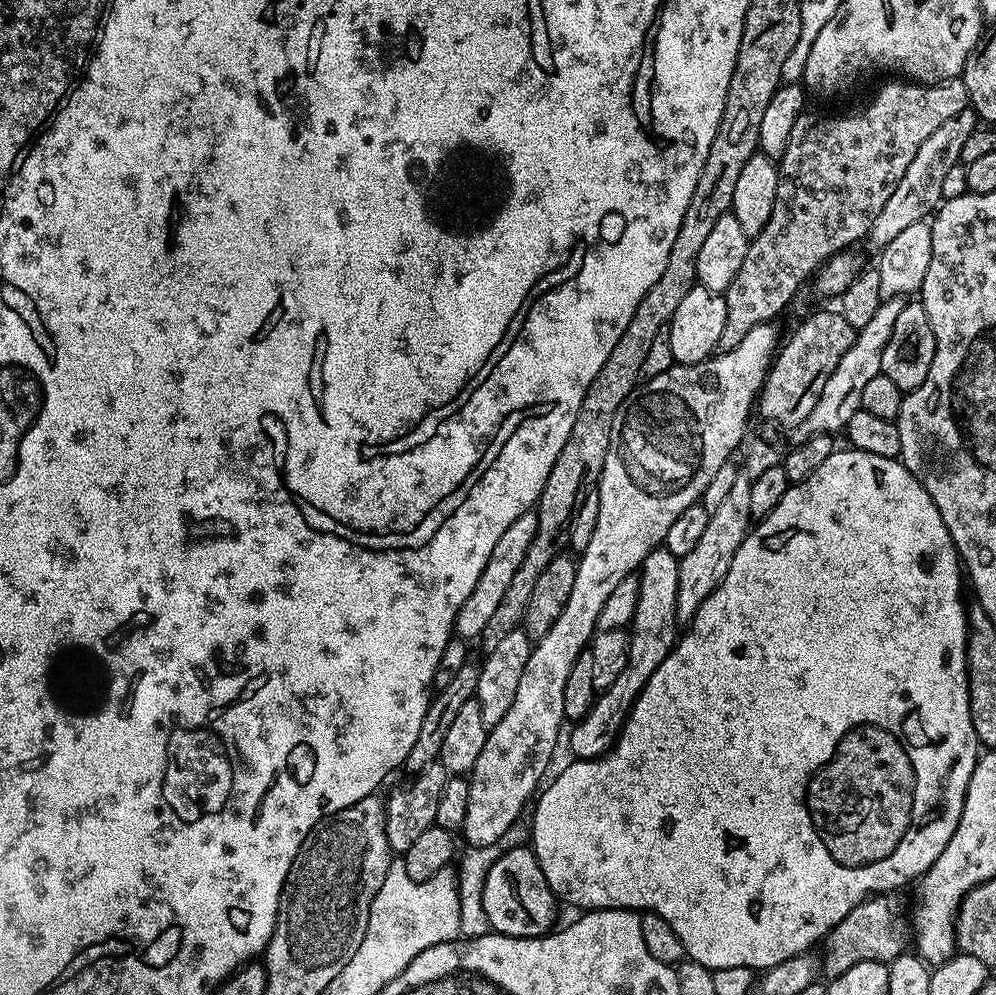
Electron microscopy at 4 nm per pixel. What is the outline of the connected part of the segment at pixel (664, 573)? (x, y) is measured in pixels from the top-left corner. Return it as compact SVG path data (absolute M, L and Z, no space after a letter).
M658 547L644 560L638 569L640 589L638 590L638 610L634 610L634 618L630 625L628 657L626 666L622 666L622 674L603 685L600 697L592 704L592 709L577 722L568 736L568 748L578 760L594 760L611 752L612 745L620 737L620 729L624 727L628 716L632 713L634 702L642 694L646 682L666 662L672 653L672 647L678 639L678 621L676 619L676 599L678 598L678 566L680 561L666 547Z

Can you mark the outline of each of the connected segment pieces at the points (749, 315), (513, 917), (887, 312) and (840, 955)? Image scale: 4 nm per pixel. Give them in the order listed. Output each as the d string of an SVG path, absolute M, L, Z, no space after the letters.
M963 79L942 80L939 84L900 83L904 84L882 85L877 90L876 97L861 112L856 112L853 116L811 116L811 114L805 114L798 118L798 122L794 122L794 130L790 130L790 138L784 155L778 161L780 181L778 182L778 198L774 202L774 214L770 214L770 222L766 222L766 226L760 233L751 237L746 250L746 258L742 261L742 270L738 270L738 274L734 274L734 282L730 282L728 291L723 293L726 302L726 326L722 326L720 352L734 350L734 346L738 346L738 342L742 342L742 338L746 338L746 334L750 334L750 330L754 330L754 326L775 321L777 319L775 316L795 298L796 291L807 280L809 283L831 256L835 256L837 252L851 249L855 240L863 241L872 228L874 218L878 218L878 214L886 206L886 201L890 199L890 194L894 194L894 186L898 186L898 182L902 182L902 178L906 174L906 166L910 166L910 162L914 162L914 154L918 154L918 146L922 146L922 142L926 142L926 138L930 138L930 134L934 134L934 130L938 130L938 126L942 126L942 122L950 122L950 118L954 118L959 112L963 112L969 107L968 91Z
M531 847L501 851L496 860L488 866L486 886L481 888L480 897L486 905L488 927L493 932L501 932L503 936L542 936L553 931L555 924L552 923L556 920L558 897L552 892L550 882L546 882L546 874L542 874L542 866Z
M889 296L880 301L873 320L867 326L859 328L850 350L842 354L834 374L826 378L826 386L822 386L822 394L818 394L814 410L810 410L810 414L806 414L806 418L802 418L798 426L791 428L793 445L806 442L815 436L843 433L847 429L850 418L854 418L854 414L860 411L862 390L872 379L881 375L882 350L886 350L886 342L890 342L890 334L894 334L894 318L902 314L905 303L905 297L902 296Z
M877 894L864 900L838 926L828 933L823 941L822 972L828 978L846 974L850 966L858 966L858 962L882 962L891 964L898 957L905 955L910 944L910 924L906 919L906 908L900 905L899 895Z

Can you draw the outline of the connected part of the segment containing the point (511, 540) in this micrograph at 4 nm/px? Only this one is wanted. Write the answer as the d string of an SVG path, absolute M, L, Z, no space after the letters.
M535 511L522 514L518 522L513 522L498 538L498 546L494 546L490 554L490 562L486 562L486 570L482 570L482 578L478 578L478 586L470 590L470 598L462 602L462 606L456 615L455 635L465 642L479 641L486 630L486 622L494 614L495 608L502 603L502 597L510 586L510 581L514 579L514 573L522 563L522 558L526 558L526 550L530 550L530 542L534 542L534 534L538 530L538 518Z

